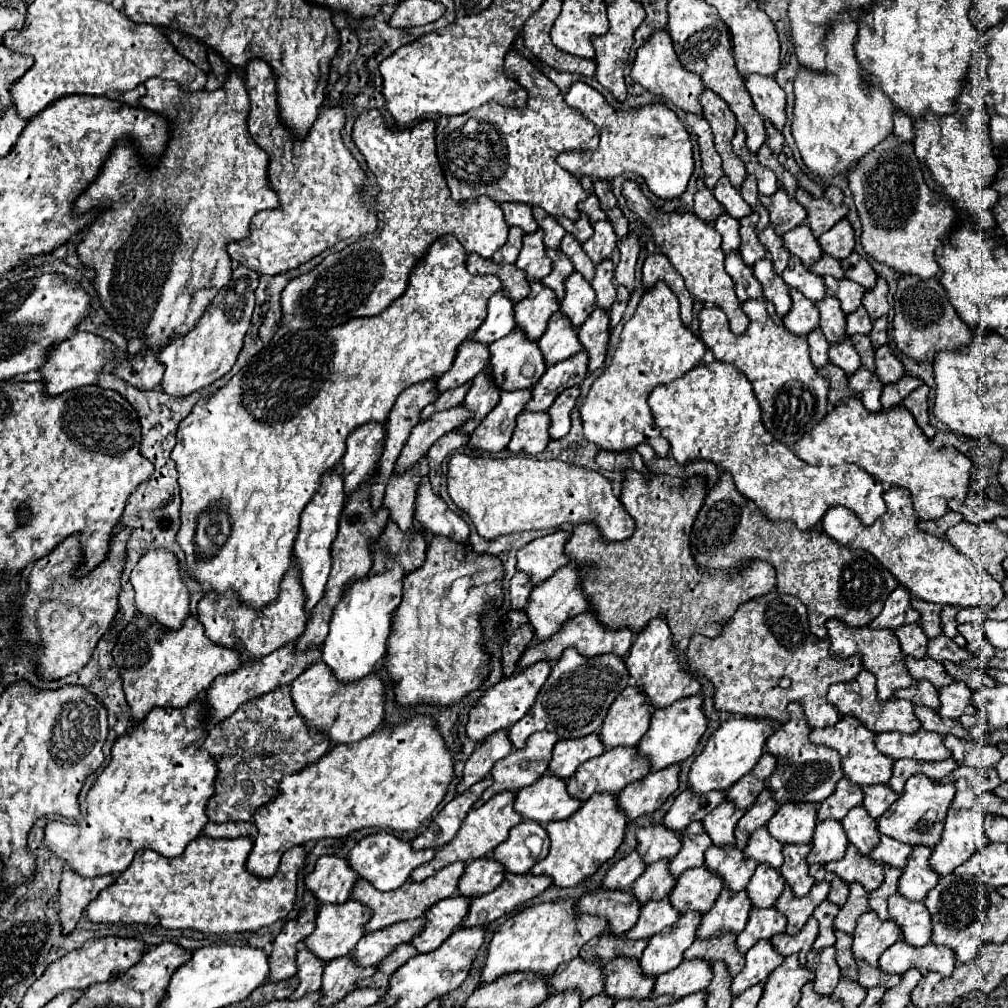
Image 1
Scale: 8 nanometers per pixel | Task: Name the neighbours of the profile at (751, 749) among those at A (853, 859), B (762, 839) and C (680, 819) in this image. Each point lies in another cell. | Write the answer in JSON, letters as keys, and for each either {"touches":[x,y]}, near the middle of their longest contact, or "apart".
{"A":"apart","B":"apart","C":{"touches":[706,792]}}

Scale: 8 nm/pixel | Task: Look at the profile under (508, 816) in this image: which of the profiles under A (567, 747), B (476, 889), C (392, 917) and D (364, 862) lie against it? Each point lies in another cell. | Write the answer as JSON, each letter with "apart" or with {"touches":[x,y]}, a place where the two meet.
{"A":"apart","B":{"touches":[479,858]},"C":{"touches":[437,871]},"D":{"touches":[423,863]}}

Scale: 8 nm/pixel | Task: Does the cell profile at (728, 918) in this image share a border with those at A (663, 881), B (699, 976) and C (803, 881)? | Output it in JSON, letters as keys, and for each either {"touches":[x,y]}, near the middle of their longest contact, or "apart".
{"A":"apart","B":"apart","C":"apart"}

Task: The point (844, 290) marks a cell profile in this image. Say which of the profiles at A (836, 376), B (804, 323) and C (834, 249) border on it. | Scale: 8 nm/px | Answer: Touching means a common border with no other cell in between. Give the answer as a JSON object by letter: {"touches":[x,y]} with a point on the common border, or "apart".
{"A":"apart","B":"apart","C":"apart"}

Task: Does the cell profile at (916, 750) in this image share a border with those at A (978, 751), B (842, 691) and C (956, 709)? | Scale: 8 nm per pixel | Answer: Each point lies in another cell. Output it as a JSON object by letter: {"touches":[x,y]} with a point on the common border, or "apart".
{"A":{"touches":[946,746]},"B":{"touches":[899,732]},"C":"apart"}

